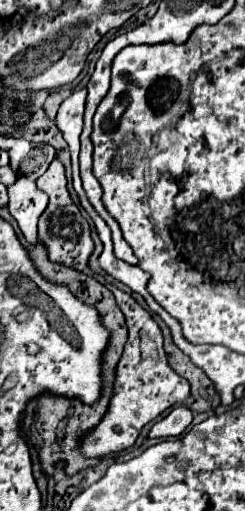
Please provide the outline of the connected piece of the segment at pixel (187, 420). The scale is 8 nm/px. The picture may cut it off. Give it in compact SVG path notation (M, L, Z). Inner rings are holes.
M184 406L175 407L167 417L163 417L161 421L157 421L151 427L149 439L155 439L155 437L161 437L161 439L179 437L191 425L191 419L193 419L193 411L191 409Z

